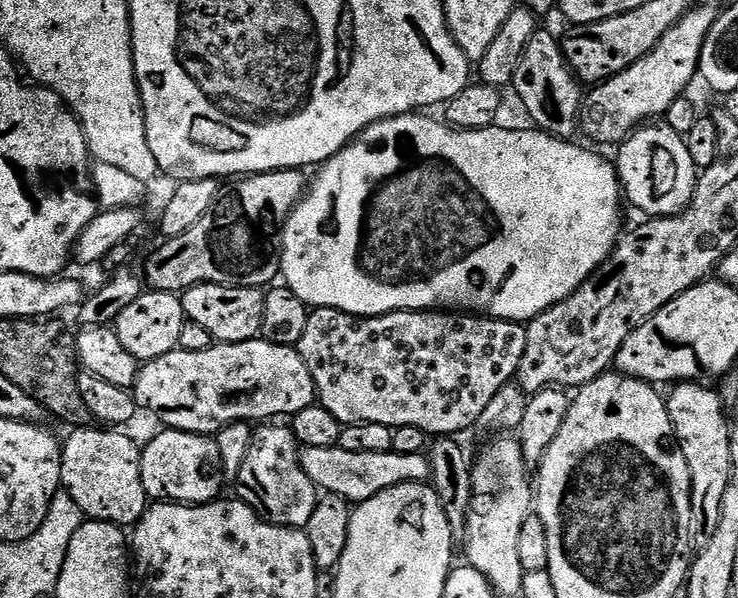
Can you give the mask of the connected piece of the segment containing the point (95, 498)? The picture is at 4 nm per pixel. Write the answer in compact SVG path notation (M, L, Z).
M100 426L69 431L68 441L63 441L60 453L60 479L63 491L78 502L87 519L134 526L148 511L150 501L142 486L141 445L120 432L123 431L105 430Z

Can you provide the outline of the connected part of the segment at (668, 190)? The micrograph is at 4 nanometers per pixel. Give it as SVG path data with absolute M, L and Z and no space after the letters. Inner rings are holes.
M649 122L636 129L619 145L614 167L620 178L623 195L648 218L679 216L692 202L698 170L684 136L668 128L664 122Z

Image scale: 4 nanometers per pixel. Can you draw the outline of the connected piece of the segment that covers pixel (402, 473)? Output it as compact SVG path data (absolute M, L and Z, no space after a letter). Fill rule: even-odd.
M314 446L301 447L299 454L302 470L306 470L310 482L314 482L317 489L323 490L330 496L340 496L353 505L374 498L374 494L382 494L382 490L390 490L399 484L418 484L427 481L430 476L428 457L424 452L350 454L350 450L342 450L338 446L334 448Z

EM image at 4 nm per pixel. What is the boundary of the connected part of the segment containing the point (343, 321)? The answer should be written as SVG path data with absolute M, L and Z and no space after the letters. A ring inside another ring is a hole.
M317 308L309 311L306 331L302 333L298 351L302 362L306 362L306 370L310 370L310 378L316 387L316 399L320 407L330 410L334 418L338 418L341 426L350 424L381 424L390 429L400 427L417 427L432 438L452 438L455 432L464 432L468 427L479 425L482 410L490 406L494 394L502 390L502 386L513 383L516 371L520 369L522 354L526 354L527 327L515 320L493 320L483 314L453 314L448 310L425 310L423 312L388 312L385 316L369 316L357 318L349 312L337 308Z

